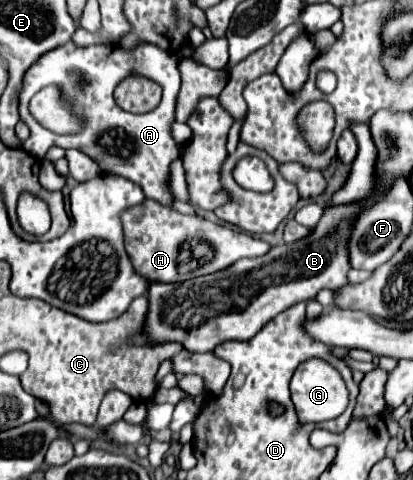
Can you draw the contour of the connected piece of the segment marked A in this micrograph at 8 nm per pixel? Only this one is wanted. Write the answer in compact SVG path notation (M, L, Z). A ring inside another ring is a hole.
M66 42L42 56L38 64L30 66L30 72L24 74L22 92L18 94L20 104L20 120L30 128L30 138L24 142L24 150L36 158L42 158L48 148L60 146L64 150L78 148L86 152L102 172L114 172L136 182L146 198L158 200L164 206L170 206L174 196L168 188L168 166L174 158L178 158L176 142L170 136L170 124L174 122L174 106L180 90L180 74L178 74L178 56L174 52L164 52L154 44L138 44L132 50L122 46L78 46L74 42ZM128 76L142 76L154 80L162 86L162 102L156 110L148 114L130 114L124 112L114 102L114 88L126 80ZM44 86L58 86L62 96L68 102L70 112L82 120L82 130L68 136L54 134L42 128L30 114L28 102L30 98L42 90Z

